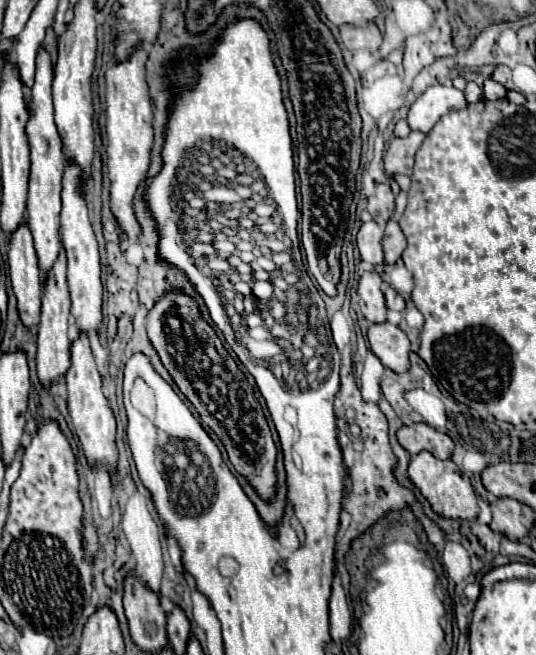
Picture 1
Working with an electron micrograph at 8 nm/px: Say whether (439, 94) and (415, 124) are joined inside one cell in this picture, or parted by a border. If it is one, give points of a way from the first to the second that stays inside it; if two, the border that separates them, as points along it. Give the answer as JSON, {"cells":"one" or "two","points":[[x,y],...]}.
{"cells":"one","points":[[425,105]]}

